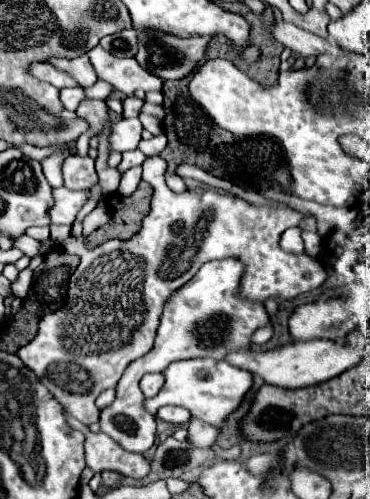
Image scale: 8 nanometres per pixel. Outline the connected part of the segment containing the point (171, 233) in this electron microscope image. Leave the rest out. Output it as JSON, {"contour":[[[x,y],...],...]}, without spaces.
{"contour":[[[149,157],[143,163],[143,181],[147,181],[153,187],[153,199],[151,199],[151,211],[143,219],[143,227],[137,235],[133,235],[127,241],[109,239],[95,249],[89,249],[85,245],[85,235],[77,237],[71,235],[61,243],[61,249],[65,249],[65,253],[75,253],[81,259],[77,271],[69,279],[67,305],[57,313],[45,315],[39,321],[37,337],[17,351],[25,367],[29,367],[41,379],[41,383],[49,387],[49,391],[65,407],[65,411],[87,427],[99,421],[99,411],[95,407],[95,399],[99,397],[99,393],[115,387],[125,367],[131,361],[151,351],[155,331],[159,327],[159,317],[167,299],[175,289],[191,281],[191,277],[199,271],[203,263],[227,257],[239,259],[245,265],[245,275],[241,279],[239,295],[255,303],[265,303],[267,299],[279,299],[283,303],[319,287],[327,279],[327,271],[321,265],[321,261],[317,261],[307,253],[295,255],[279,247],[281,233],[287,227],[299,225],[305,219],[303,213],[297,213],[287,205],[281,205],[277,209],[257,207],[239,197],[229,197],[203,187],[189,189],[185,193],[173,193],[169,187],[163,187],[161,183],[161,157]]]}

